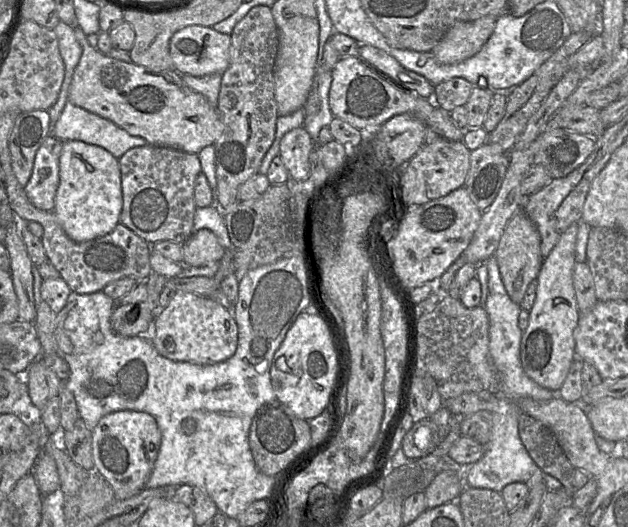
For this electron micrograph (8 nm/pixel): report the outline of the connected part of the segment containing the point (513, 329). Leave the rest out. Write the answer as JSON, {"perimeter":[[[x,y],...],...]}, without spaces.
{"perimeter":[[[491,256],[486,261],[488,271],[488,296],[484,309],[489,317],[489,352],[493,365],[498,373],[498,391],[496,409],[492,409],[493,425],[490,440],[484,445],[484,454],[480,460],[463,467],[465,487],[486,488],[501,493],[503,488],[514,482],[524,482],[531,477],[537,464],[529,455],[519,435],[518,417],[522,412],[516,401],[530,397],[537,401],[548,401],[557,397],[553,392],[541,387],[524,372],[520,361],[520,344],[523,331],[519,328],[518,318],[520,304],[513,302],[503,284],[497,260]]]}

